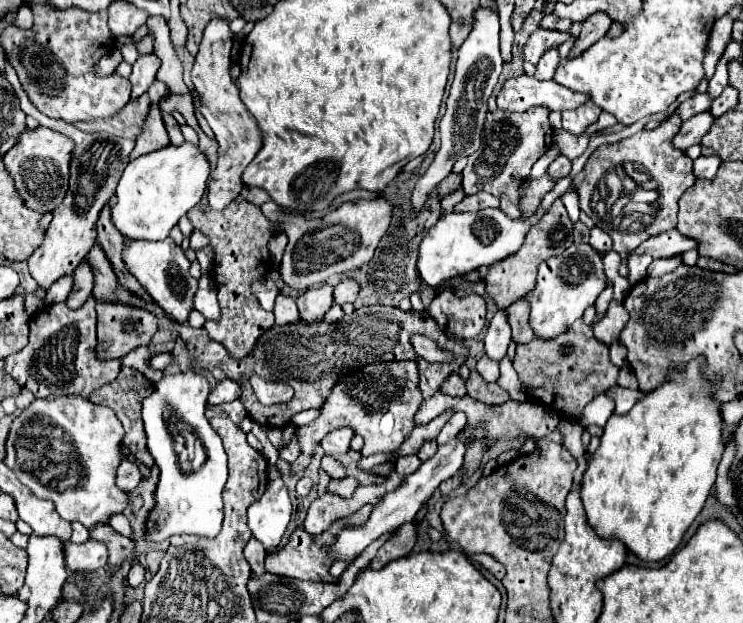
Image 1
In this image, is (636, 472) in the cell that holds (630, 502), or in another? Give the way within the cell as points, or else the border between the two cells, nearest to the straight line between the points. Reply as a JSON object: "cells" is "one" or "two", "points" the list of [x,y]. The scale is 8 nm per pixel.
{"cells":"one","points":[[632,487]]}

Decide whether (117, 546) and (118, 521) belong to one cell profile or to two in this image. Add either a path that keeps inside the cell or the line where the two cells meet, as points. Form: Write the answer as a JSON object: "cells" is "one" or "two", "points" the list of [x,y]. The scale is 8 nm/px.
{"cells":"two","points":[[109,524],[118,533],[120,533],[120,535],[123,535],[124,537],[133,540]]}

